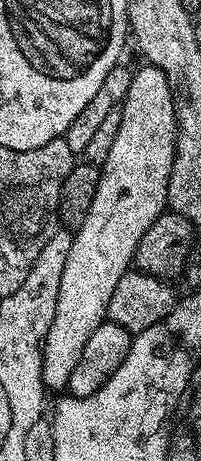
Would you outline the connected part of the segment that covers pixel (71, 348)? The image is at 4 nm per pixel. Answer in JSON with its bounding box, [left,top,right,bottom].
[42,66,178,389]

